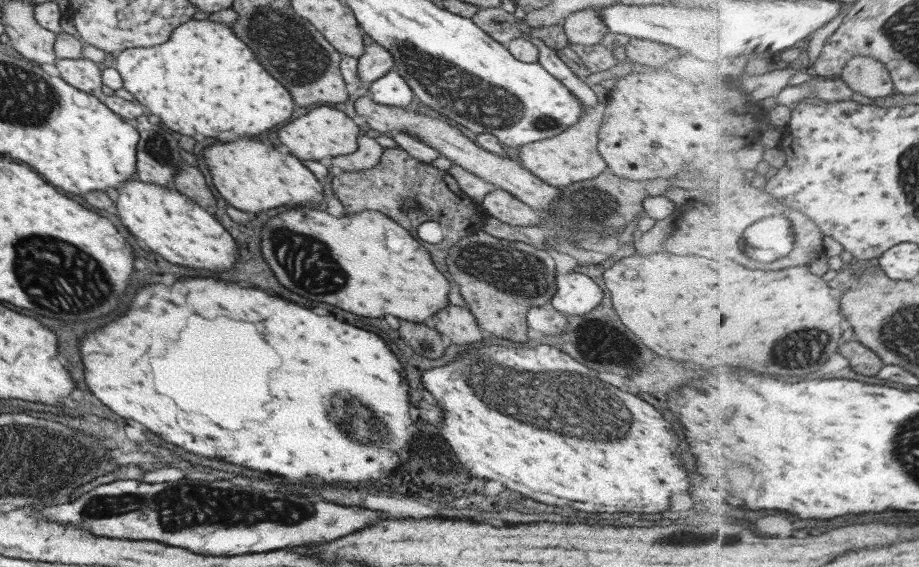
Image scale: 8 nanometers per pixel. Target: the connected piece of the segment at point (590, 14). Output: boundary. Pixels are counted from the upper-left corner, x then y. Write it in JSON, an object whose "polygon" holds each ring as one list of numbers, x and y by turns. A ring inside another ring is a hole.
{"polygon":[[584,8,562,21,569,43,582,46,600,44,609,32,609,28,603,23,600,10,601,8]]}

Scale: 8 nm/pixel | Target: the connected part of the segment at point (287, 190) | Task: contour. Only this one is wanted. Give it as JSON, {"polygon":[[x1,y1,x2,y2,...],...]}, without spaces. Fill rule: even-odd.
{"polygon":[[238,140,214,144,204,152,212,174,212,184,234,208,244,212,262,212,278,206,300,206,324,200,323,184,294,156,282,154,262,142]]}

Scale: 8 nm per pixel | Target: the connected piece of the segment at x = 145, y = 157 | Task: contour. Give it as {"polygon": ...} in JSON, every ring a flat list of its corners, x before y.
{"polygon":[[144,114,132,122,140,133,140,140,137,146,137,174,138,180,153,182,166,188,174,188,177,172,186,164,180,156,180,146,174,140,174,136,168,130,162,130,158,125,152,124,147,115]]}

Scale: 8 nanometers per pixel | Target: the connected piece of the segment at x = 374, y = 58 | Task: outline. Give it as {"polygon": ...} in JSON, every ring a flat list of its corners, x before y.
{"polygon":[[377,43,365,47,364,54,359,56,357,71,360,82,370,84,385,75,393,67,394,57]]}

